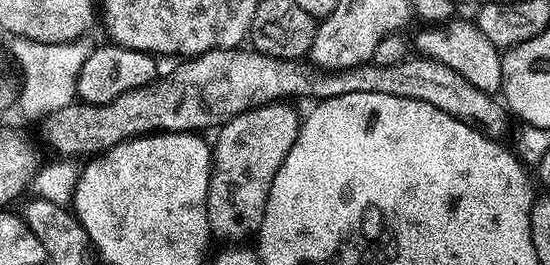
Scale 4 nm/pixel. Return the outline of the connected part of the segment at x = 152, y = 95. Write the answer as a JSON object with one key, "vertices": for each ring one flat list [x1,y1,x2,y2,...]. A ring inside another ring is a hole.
{"vertices":[[237,47,234,49,211,49,200,53,197,57,181,60,179,64,180,66,173,73,168,73,165,77,163,74,151,85,144,85,134,91,126,91,126,95,118,95,118,99,105,105,73,103,62,107,62,111,48,114,42,121,45,143,56,152,54,154,61,158,76,159,74,157,84,156,87,158,89,155,104,153,108,149,114,148,118,143,129,141,131,137,139,137,157,131,165,133,195,133,205,131,204,129,216,131,234,115,242,115,246,111,257,109,263,105,272,105,276,101,296,99,292,97,312,97,311,100,317,102,334,99,338,95,355,95,357,91,370,91,378,95,398,95,398,99,418,99,422,103,430,103,430,107,438,107,438,111,446,111,446,115,467,125,473,125,484,136,493,139,496,139,496,129,500,128,503,122,503,112,506,110,495,96,478,91,466,79,462,79,462,75,458,75,456,71,450,71,450,67,437,61,431,61,429,57,419,55,410,55,402,63,390,63,389,65,369,63,325,71,304,59,283,61,265,53,257,53,251,47]]}

